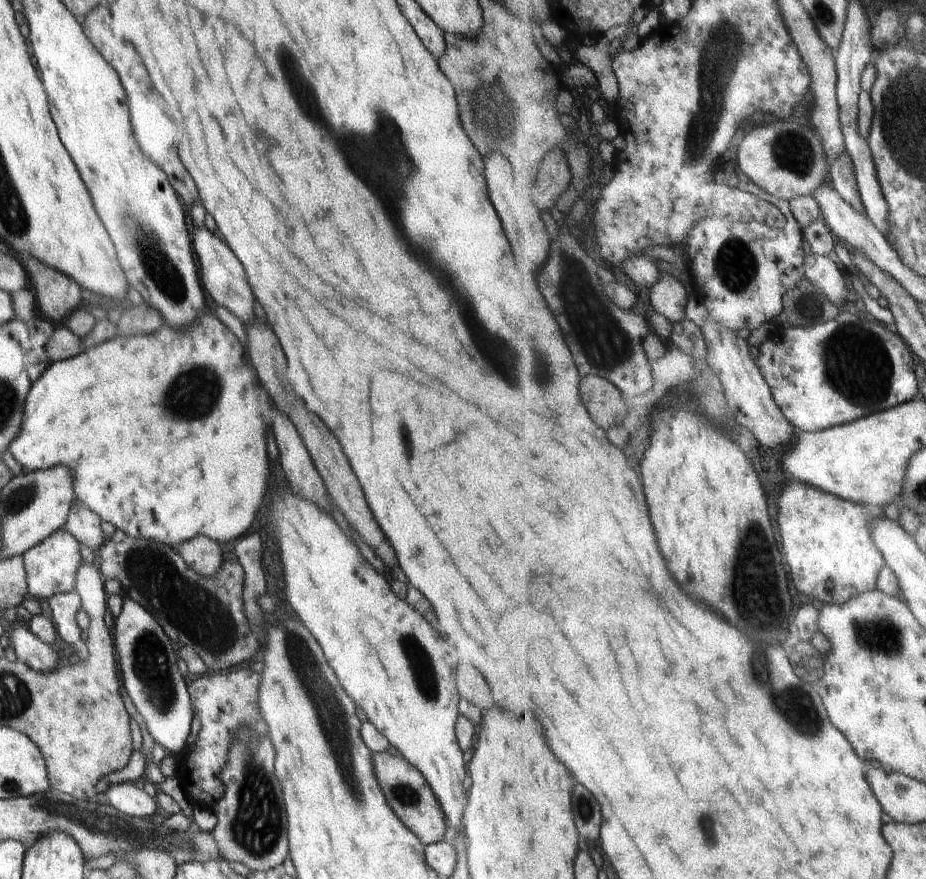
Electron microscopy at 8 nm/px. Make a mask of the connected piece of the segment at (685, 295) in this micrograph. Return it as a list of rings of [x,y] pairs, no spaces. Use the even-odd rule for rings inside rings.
[[[664,273],[663,279],[652,289],[651,300],[656,312],[663,314],[672,324],[687,318],[690,298],[687,284],[672,274]]]

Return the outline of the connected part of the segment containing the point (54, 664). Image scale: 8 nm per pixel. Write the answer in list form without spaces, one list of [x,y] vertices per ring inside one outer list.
[[[17,624],[8,636],[17,659],[32,670],[46,674],[55,671],[59,666],[57,650],[43,643],[33,632]]]

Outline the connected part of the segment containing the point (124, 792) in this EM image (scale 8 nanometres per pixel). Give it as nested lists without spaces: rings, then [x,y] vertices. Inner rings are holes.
[[[134,782],[106,784],[102,800],[124,814],[138,818],[159,818],[158,803]]]

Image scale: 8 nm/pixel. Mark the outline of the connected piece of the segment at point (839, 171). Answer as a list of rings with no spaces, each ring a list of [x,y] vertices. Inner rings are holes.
[[[847,150],[831,166],[829,176],[834,188],[844,197],[844,200],[848,204],[854,205],[856,210],[864,213],[866,205],[855,173],[855,164]]]

